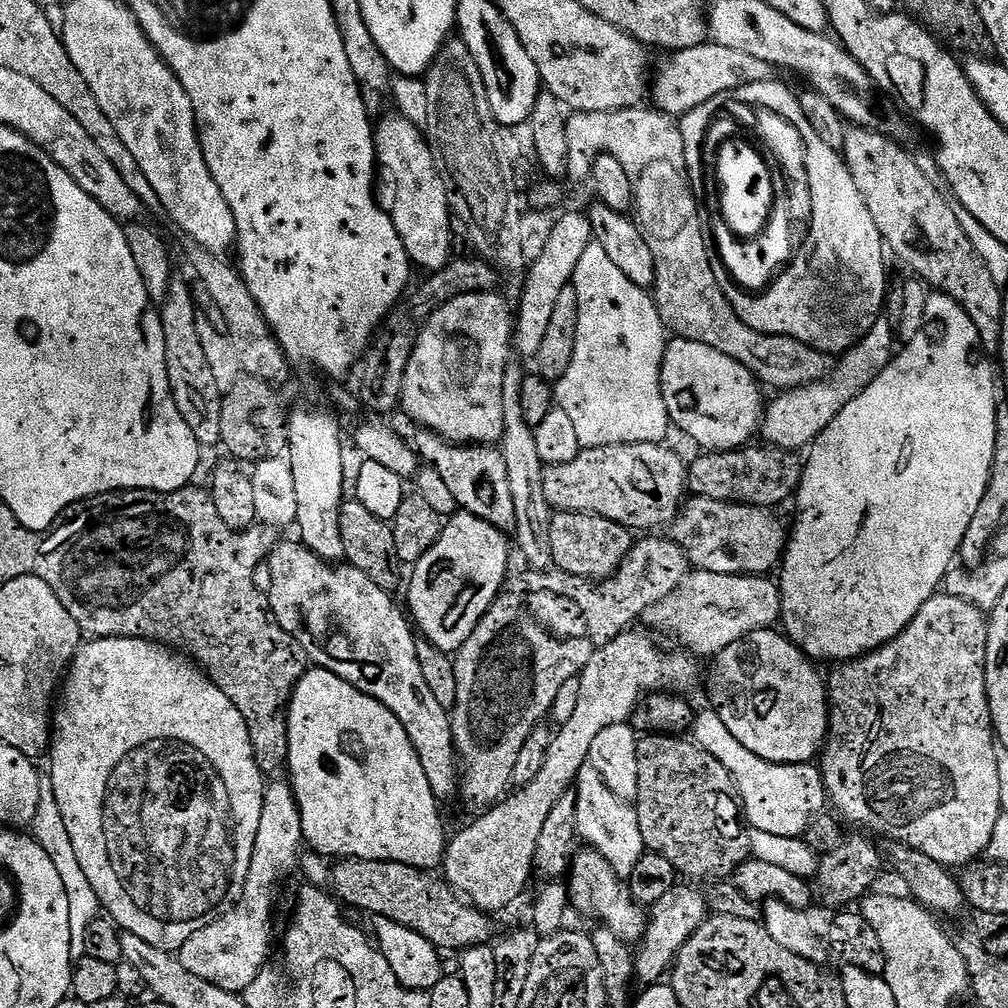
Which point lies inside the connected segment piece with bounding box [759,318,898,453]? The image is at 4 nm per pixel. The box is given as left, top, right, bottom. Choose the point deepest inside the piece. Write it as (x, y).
(794, 419)

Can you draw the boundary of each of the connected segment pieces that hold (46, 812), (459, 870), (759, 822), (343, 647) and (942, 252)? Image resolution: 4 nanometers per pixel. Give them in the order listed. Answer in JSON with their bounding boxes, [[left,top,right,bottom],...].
[[30,775,102,961],[442,631,697,914],[690,710,825,838],[266,540,458,798],[842,126,1006,353]]

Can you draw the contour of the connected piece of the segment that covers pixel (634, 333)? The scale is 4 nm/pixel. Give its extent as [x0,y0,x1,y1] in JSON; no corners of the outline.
[554,243,670,449]

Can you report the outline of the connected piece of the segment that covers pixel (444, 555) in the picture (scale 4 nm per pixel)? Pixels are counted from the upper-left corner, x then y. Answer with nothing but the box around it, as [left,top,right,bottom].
[406,510,510,654]

